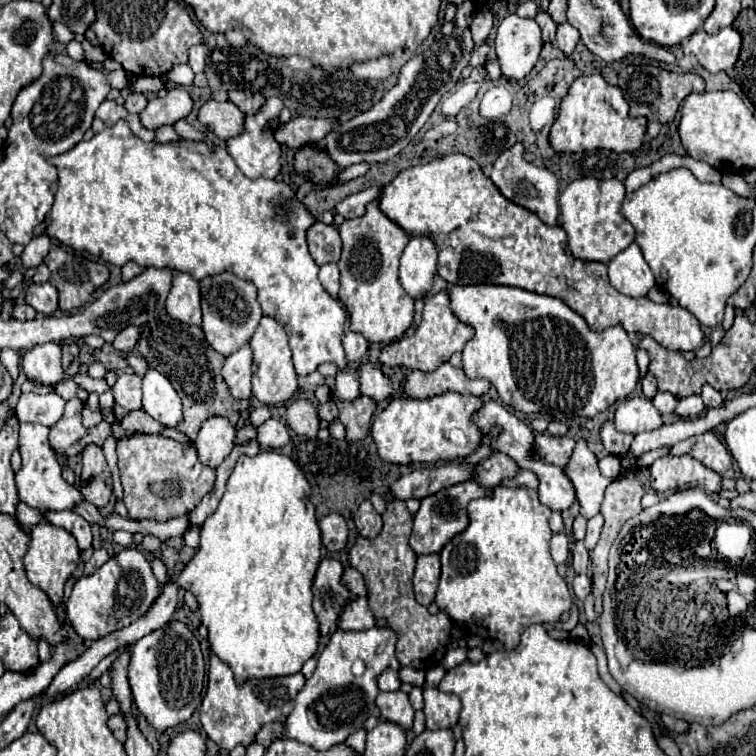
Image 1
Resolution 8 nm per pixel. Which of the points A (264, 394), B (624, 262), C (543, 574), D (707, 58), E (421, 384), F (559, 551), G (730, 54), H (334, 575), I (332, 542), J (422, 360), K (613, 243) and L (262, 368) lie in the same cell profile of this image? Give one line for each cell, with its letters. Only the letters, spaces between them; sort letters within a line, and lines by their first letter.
A L
B
C
D G
E
F
H
I
J
K

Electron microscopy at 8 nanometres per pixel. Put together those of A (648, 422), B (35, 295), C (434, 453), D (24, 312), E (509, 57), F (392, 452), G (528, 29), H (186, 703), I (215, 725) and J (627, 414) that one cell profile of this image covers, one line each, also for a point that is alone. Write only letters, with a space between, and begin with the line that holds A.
A J
B
C F
D
E G
H
I

